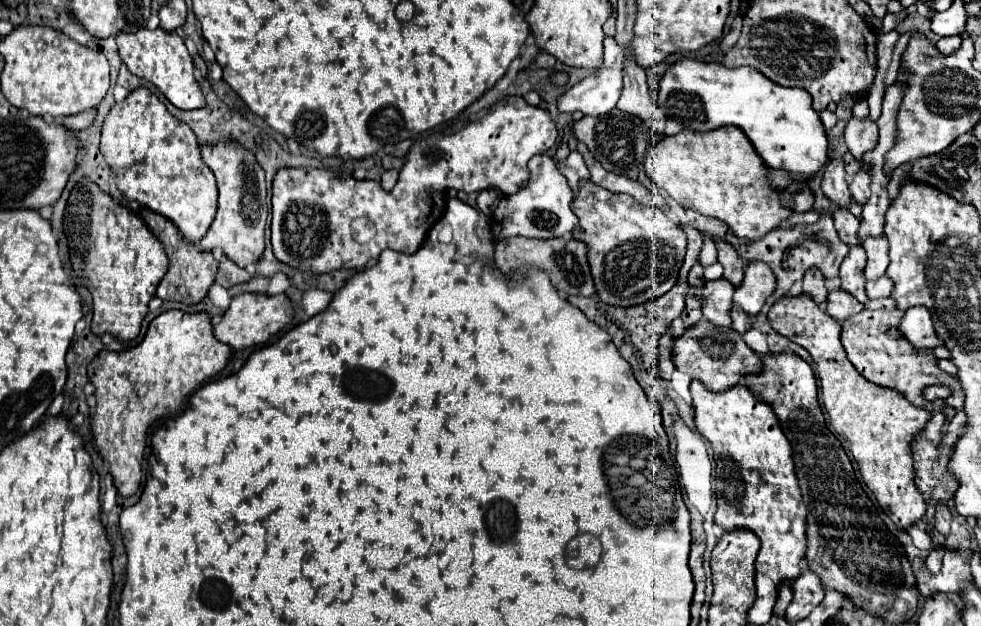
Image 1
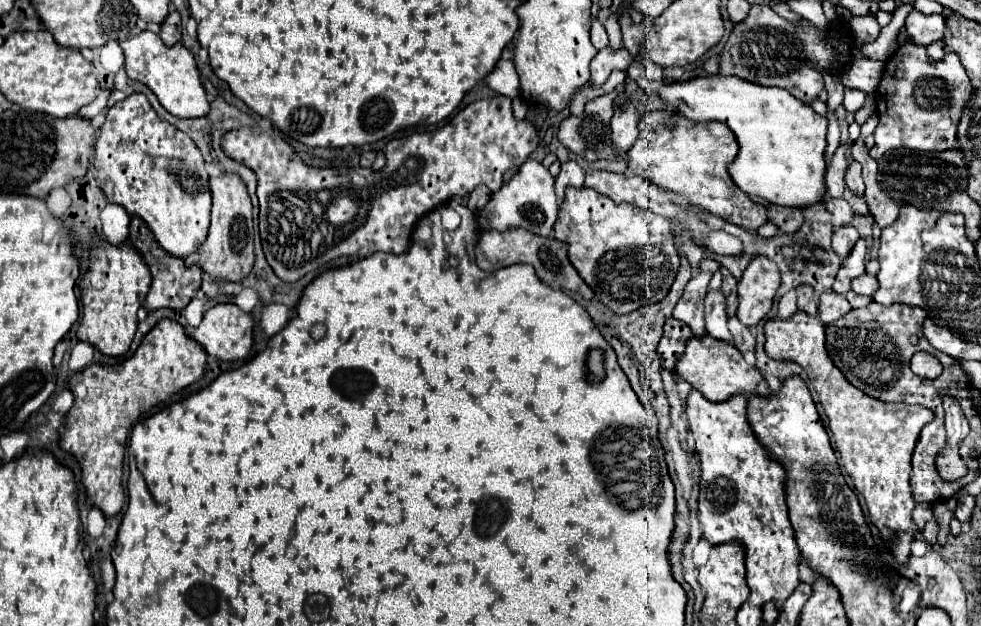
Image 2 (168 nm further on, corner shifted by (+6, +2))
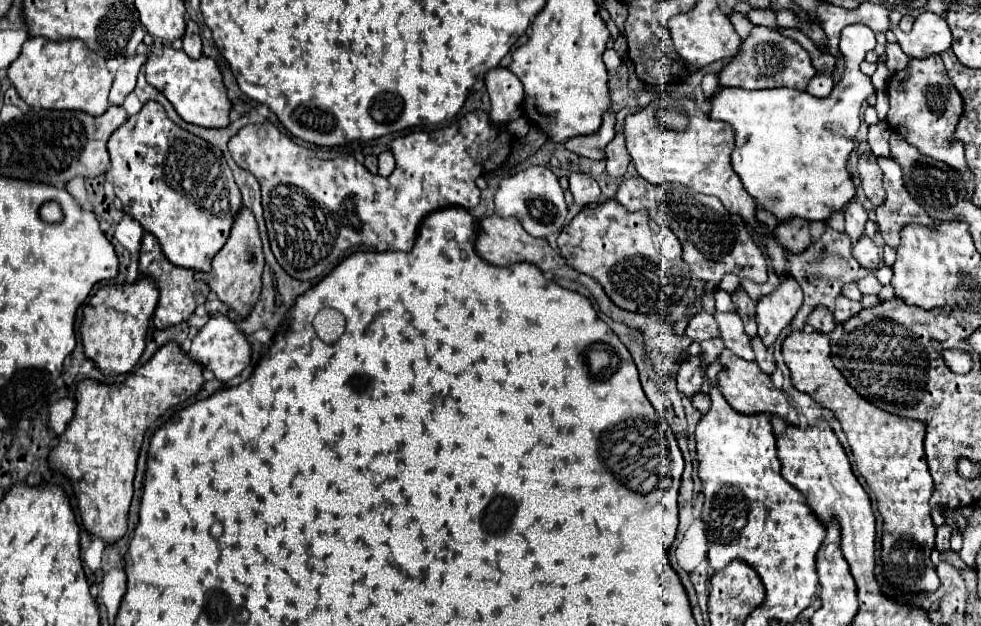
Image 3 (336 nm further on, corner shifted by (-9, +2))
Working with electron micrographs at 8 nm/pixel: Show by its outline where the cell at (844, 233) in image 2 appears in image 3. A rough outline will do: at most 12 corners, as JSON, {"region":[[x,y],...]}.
{"region":[[867,235],[853,247],[855,259],[865,269],[881,263],[879,247]]}

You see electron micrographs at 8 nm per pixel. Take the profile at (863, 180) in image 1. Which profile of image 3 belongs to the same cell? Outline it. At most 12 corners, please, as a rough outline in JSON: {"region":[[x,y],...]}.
{"region":[[871,151],[859,157],[861,187],[873,205],[887,197],[883,171]]}

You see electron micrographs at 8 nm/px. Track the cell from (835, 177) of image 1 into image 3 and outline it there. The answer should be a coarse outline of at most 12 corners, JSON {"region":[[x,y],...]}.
{"region":[[851,201],[845,207],[845,233],[855,245],[865,231],[867,211]]}

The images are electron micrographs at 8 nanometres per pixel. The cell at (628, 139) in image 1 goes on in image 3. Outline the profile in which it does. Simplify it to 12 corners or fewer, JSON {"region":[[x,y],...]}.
{"region":[[615,113],[603,115],[597,133],[565,141],[565,149],[579,157],[603,159],[615,137]]}

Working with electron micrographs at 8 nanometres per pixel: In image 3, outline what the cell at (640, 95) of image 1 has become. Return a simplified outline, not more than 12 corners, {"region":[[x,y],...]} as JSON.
{"region":[[623,133],[607,145],[607,175],[623,177],[631,157]]}

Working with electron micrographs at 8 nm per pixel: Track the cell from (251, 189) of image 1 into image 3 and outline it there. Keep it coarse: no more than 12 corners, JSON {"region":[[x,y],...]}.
{"region":[[243,207],[213,259],[209,285],[237,319],[261,293],[263,249]]}

